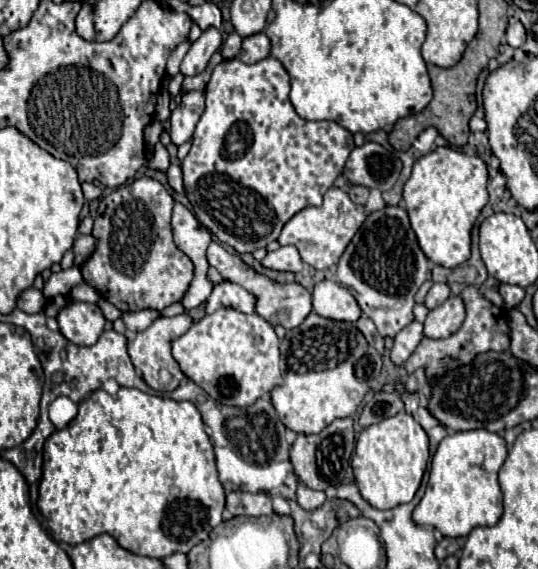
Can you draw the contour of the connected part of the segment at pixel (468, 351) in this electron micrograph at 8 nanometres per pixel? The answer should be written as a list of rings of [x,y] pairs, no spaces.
[[[467,286],[461,292],[461,298],[463,298],[465,308],[467,308],[467,318],[463,322],[463,326],[455,334],[451,334],[449,338],[443,338],[443,340],[421,340],[419,348],[409,356],[409,360],[405,364],[409,374],[413,374],[417,368],[425,368],[427,370],[427,378],[439,378],[445,372],[449,372],[449,370],[453,370],[453,368],[457,368],[461,364],[469,364],[481,352],[487,352],[487,350],[505,352],[509,348],[507,312],[503,308],[497,308],[489,300],[485,300],[475,286]]]

